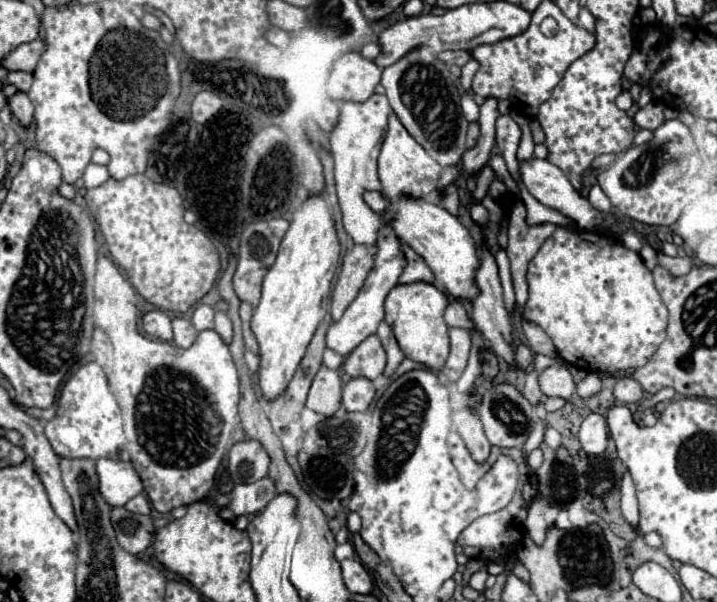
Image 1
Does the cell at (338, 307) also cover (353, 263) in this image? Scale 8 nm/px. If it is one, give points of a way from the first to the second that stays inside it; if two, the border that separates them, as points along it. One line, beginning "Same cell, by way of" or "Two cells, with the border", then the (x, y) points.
Same cell, by way of (352, 285)

